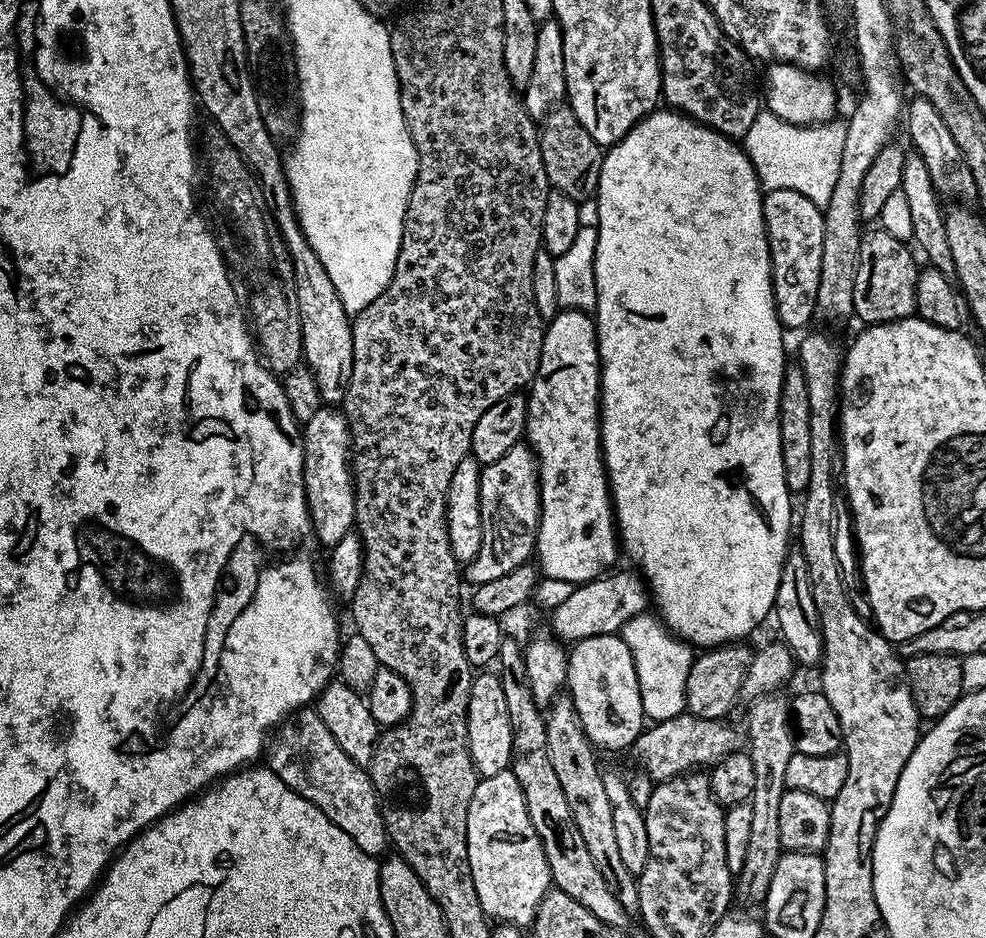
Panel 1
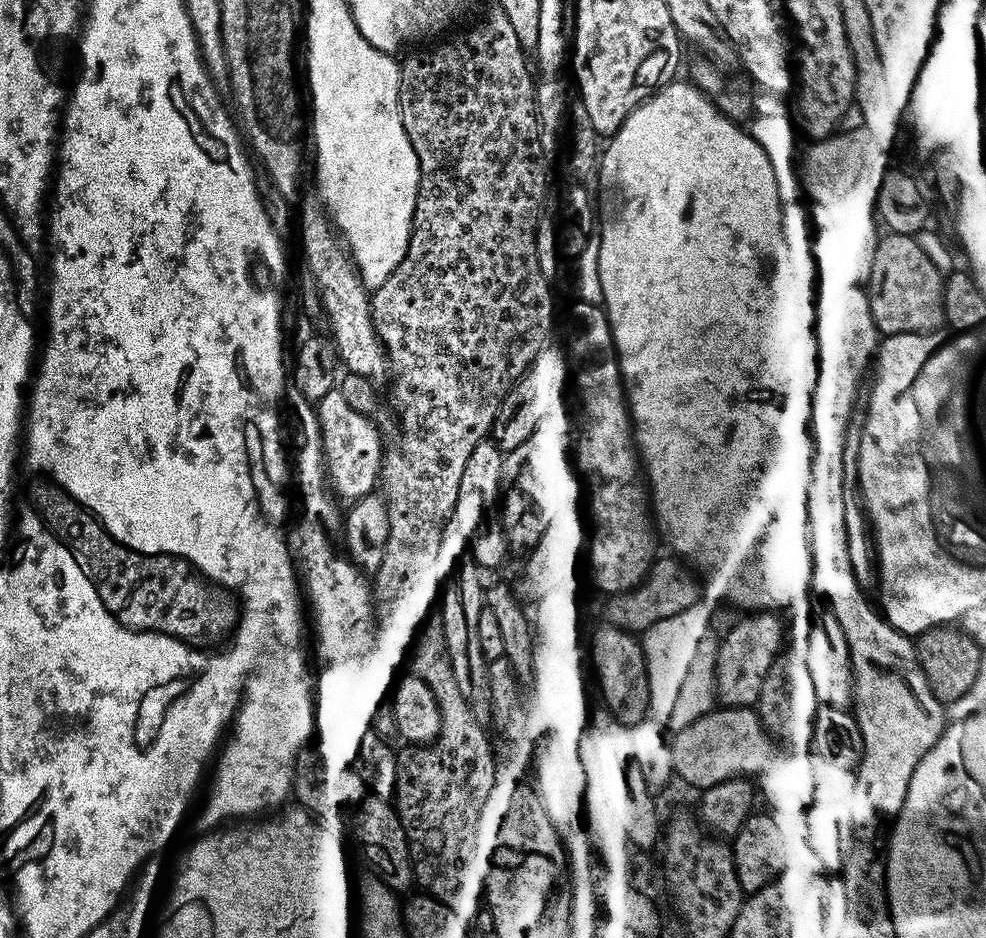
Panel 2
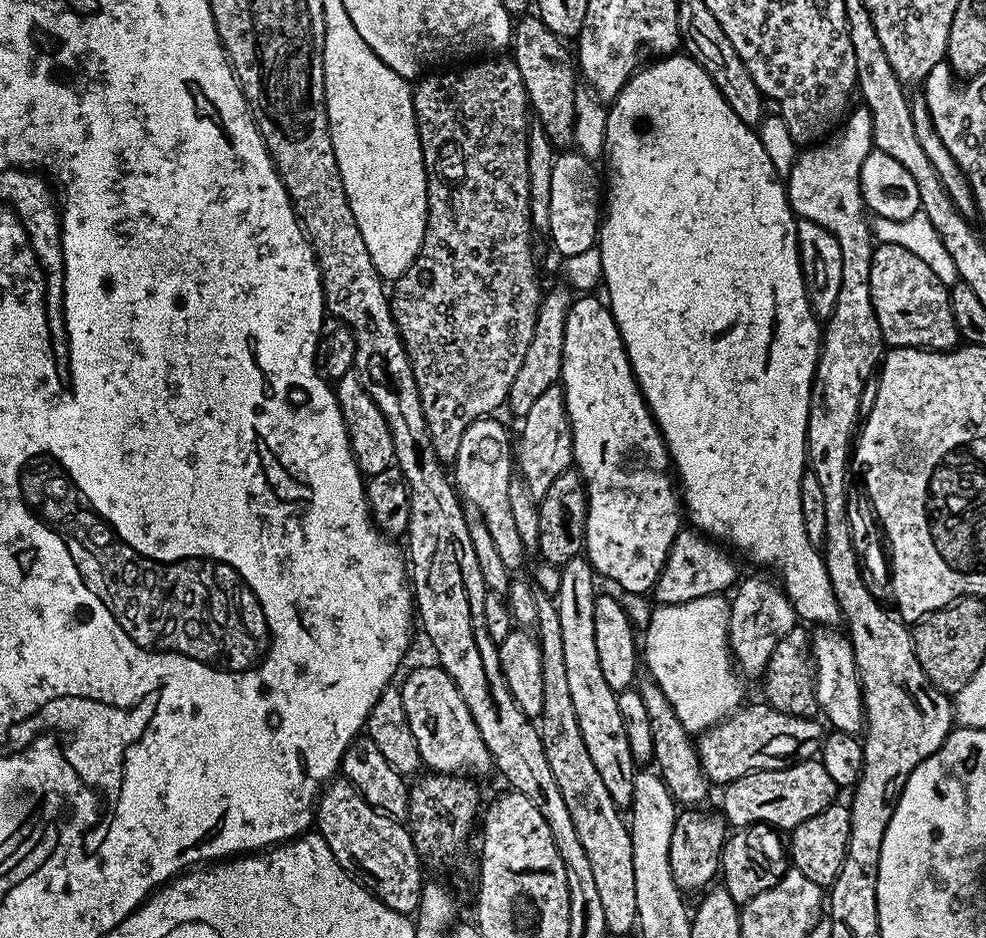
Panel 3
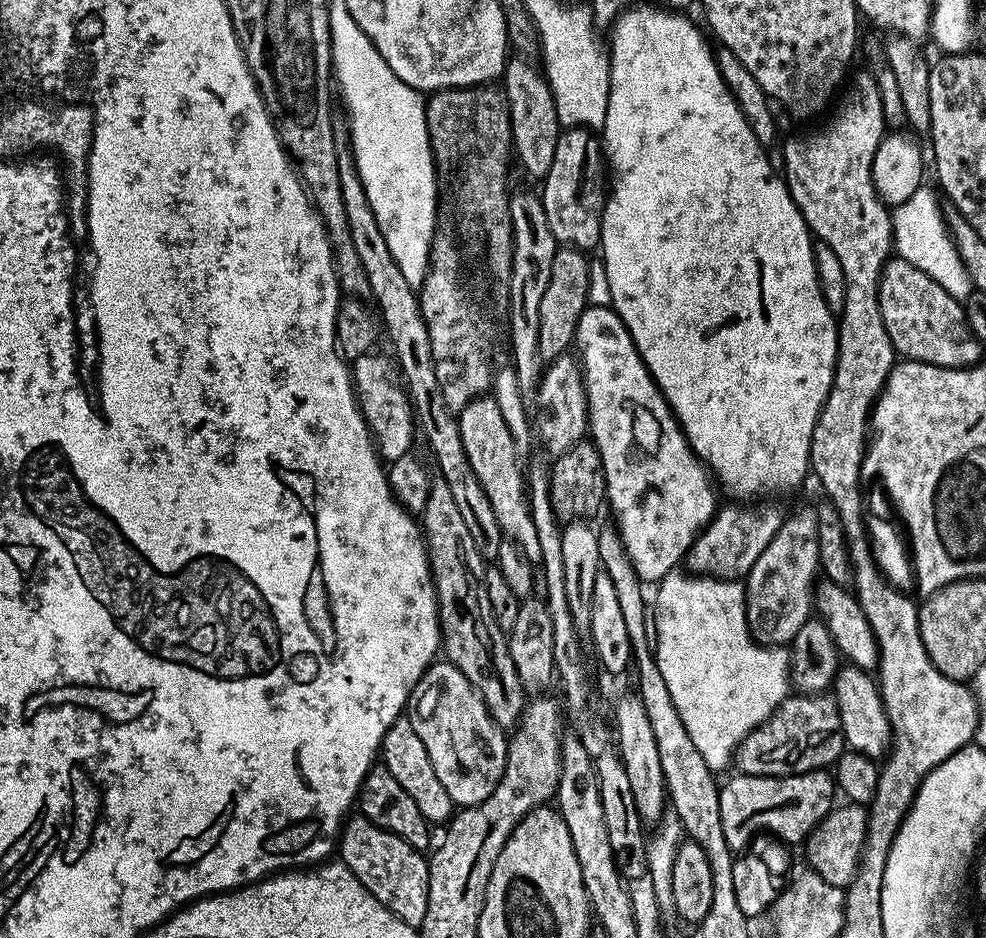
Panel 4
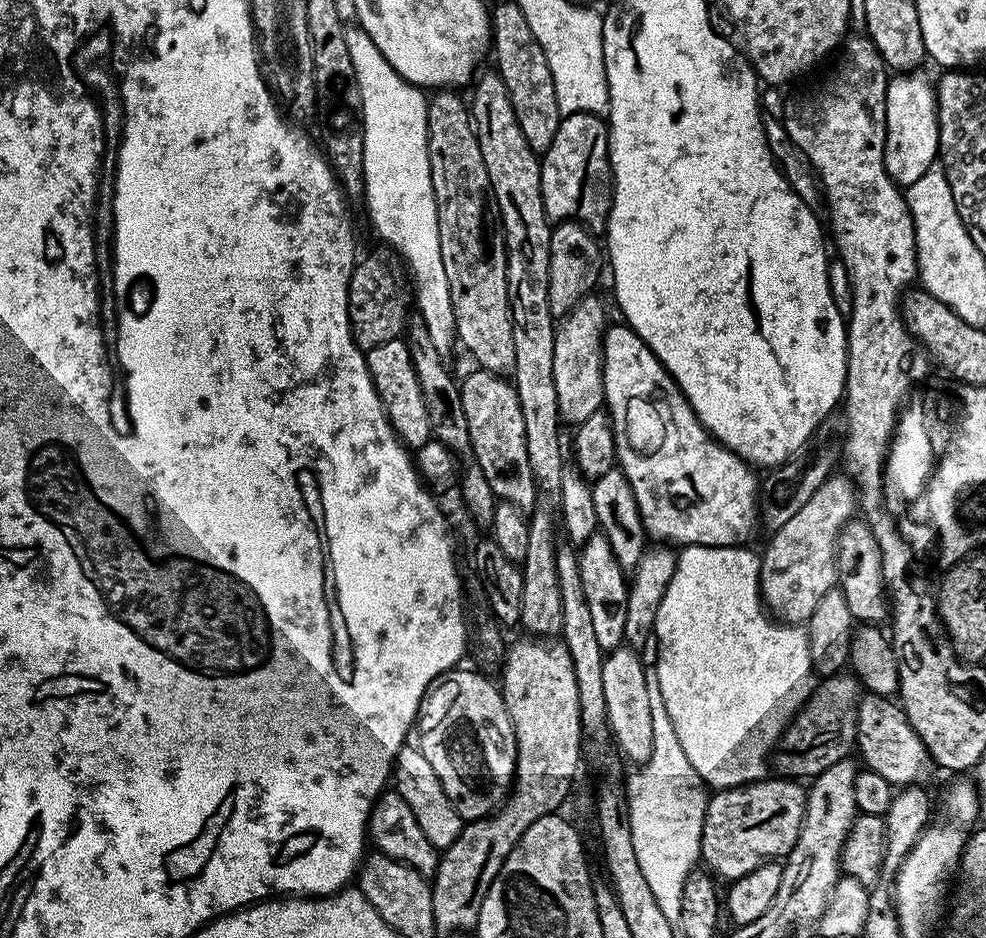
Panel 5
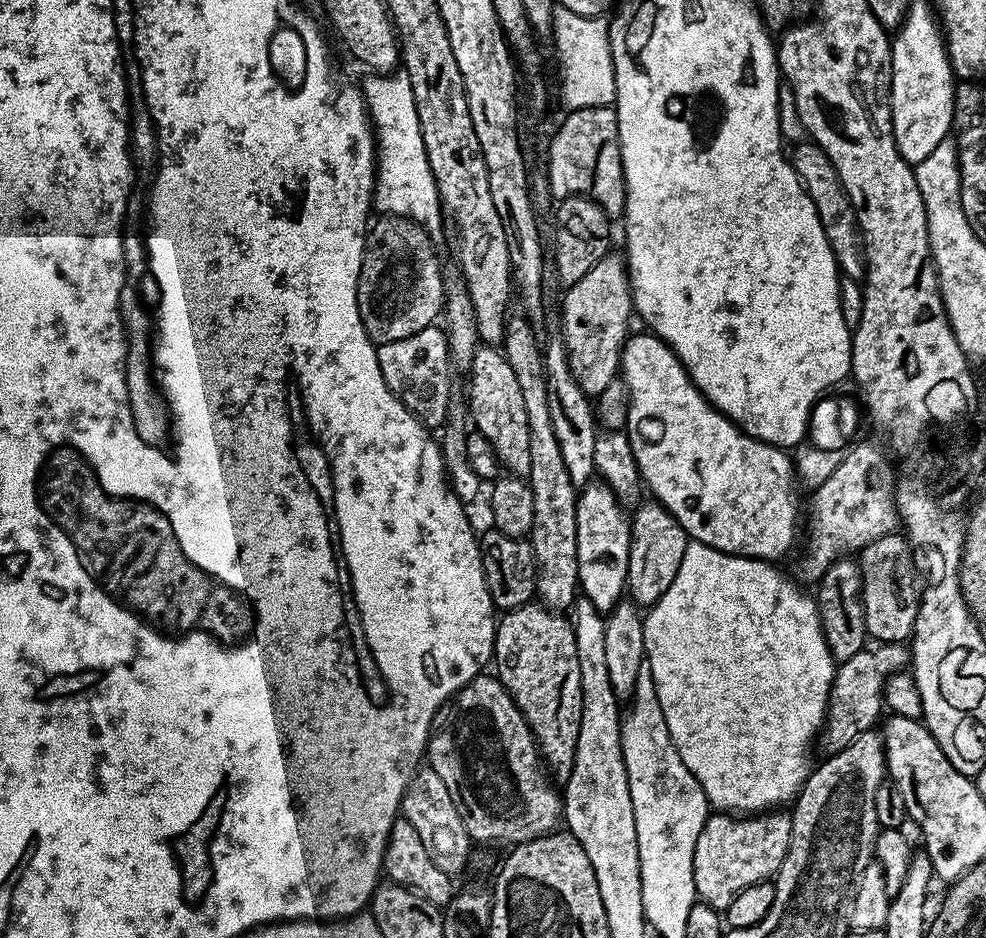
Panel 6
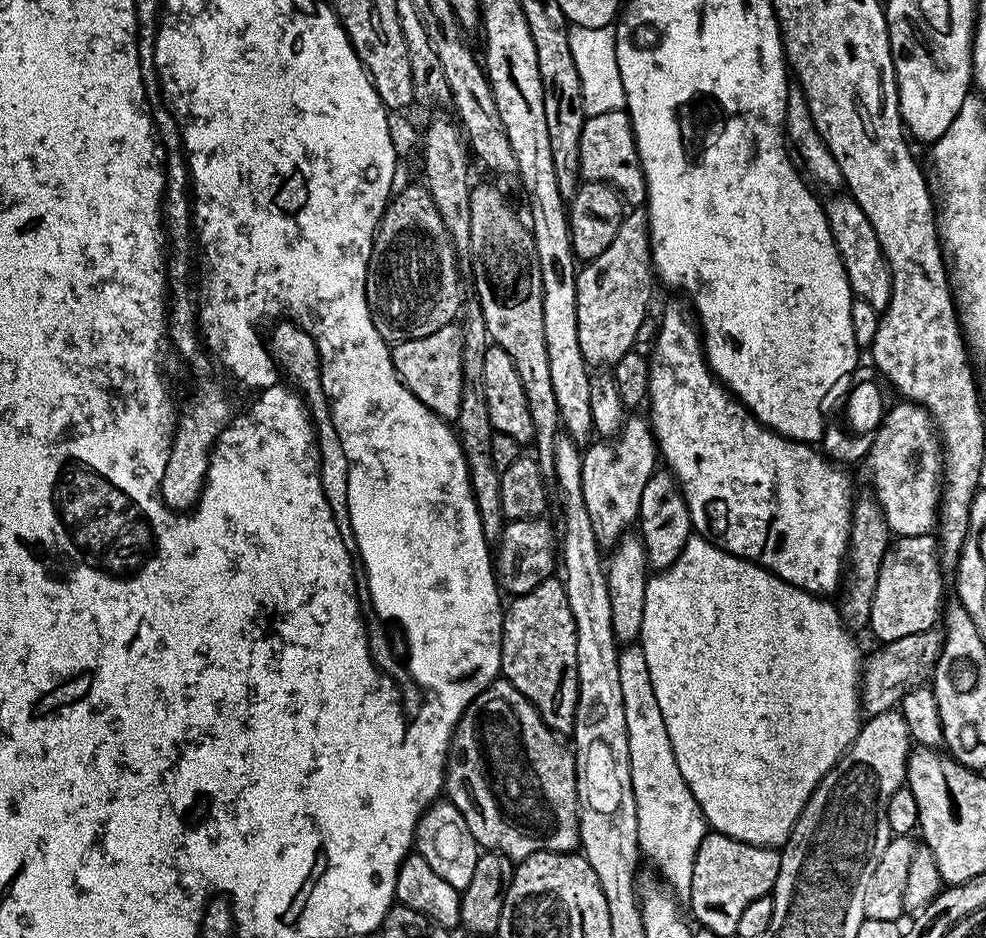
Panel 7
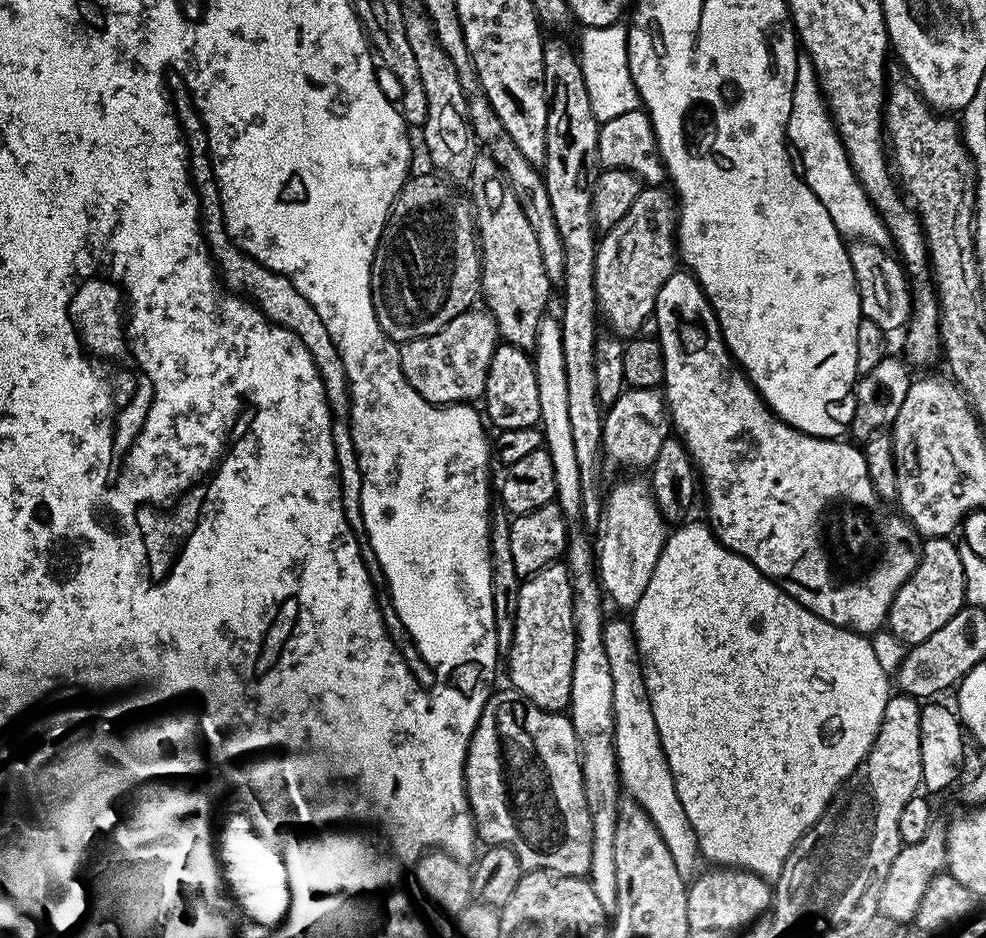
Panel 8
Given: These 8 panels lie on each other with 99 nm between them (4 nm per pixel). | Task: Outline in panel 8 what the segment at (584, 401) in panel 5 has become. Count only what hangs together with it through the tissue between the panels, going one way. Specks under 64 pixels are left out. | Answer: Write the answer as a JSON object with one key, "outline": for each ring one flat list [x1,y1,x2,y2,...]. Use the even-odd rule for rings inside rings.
{"outline":[[664,186,641,187,634,206,622,214,613,228,607,229,599,237,594,262,594,286,599,315,609,324,611,331,621,338,632,338,643,329,644,324,655,313,658,290,678,268,678,249,676,247,676,221,678,204,673,193]]}

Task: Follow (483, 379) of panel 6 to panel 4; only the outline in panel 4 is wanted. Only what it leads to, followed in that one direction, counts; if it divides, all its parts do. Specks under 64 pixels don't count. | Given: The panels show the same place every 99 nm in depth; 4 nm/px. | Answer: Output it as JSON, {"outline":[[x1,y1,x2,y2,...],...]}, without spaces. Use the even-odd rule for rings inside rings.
{"outline":[[485,394,469,402,465,408,459,409,460,437,466,446,466,458,470,458,470,466,474,466,474,474,478,474,478,482,482,482,482,490,486,490,486,498,490,498,490,507,494,510,494,518,498,518,500,531,507,539,512,540,526,554,526,558,534,566,542,562,542,549,538,543,538,530,534,527,534,518,528,505,528,489,526,476,522,471,522,463,514,452,514,441,510,429,498,410,498,405,491,395]]}

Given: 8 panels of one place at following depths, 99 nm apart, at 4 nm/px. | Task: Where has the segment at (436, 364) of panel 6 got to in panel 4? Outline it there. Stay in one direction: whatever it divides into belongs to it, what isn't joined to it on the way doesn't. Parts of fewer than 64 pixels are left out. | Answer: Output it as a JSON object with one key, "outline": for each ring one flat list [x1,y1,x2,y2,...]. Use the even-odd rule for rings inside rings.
{"outline":[[369,354,351,361,352,386,356,389,360,413,364,415,364,421,372,431,381,461,391,462,413,451,412,439,417,439,418,421,395,359,391,355,376,355]]}

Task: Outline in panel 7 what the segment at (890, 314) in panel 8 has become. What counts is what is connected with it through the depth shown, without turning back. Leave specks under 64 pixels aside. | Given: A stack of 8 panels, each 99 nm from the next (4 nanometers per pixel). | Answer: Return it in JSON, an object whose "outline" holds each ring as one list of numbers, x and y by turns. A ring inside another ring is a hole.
{"outline":[[847,194,832,196,829,200,825,199,823,205,826,222,834,238,834,246,846,270,848,284,859,299,870,302,870,306,874,306,876,312,883,313,890,302,892,275,882,246,878,242,878,234,874,234,874,226,870,226,870,218,862,214,862,206,858,206,858,202]]}

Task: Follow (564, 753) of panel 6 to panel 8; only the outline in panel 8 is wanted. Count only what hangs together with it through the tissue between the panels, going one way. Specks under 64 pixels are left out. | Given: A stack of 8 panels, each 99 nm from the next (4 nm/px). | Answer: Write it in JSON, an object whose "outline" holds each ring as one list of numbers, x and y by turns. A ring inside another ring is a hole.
{"outline":[[564,562,538,570,520,585,512,649,506,654,508,676,516,683,513,684,515,691,521,692,527,700,532,700,546,712,563,713,572,703,572,675,576,657,576,613,572,610,573,599,572,575]]}

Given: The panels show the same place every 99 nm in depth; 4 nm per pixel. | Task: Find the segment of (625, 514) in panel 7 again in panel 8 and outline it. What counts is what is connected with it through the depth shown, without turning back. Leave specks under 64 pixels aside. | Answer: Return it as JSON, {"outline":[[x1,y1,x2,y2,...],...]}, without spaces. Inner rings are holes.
{"outline":[[628,388,607,409,604,417,603,455,617,456,624,464,651,466,658,458,662,442,670,438,668,405,661,393,654,388]]}

